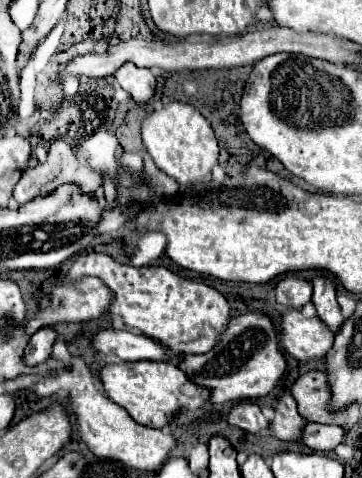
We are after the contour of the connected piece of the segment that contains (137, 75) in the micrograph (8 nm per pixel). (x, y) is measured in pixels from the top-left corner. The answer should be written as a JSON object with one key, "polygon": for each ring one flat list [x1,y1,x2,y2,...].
{"polygon":[[131,62,121,66,115,72,115,78,121,84,121,88,127,90,137,104,147,104,153,98,157,88,157,78,151,74,151,70,137,68]]}

